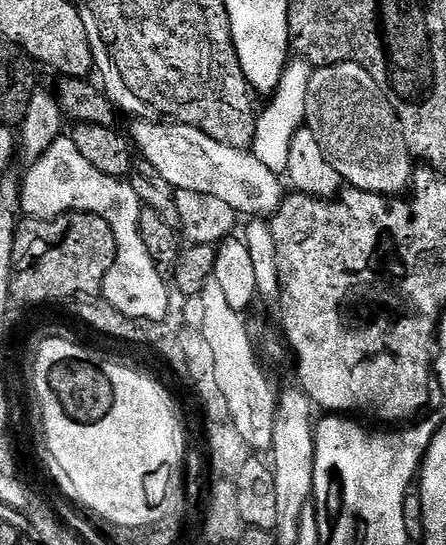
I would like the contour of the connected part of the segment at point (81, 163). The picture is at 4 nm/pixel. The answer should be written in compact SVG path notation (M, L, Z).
M68 135L59 136L35 163L29 164L28 170L26 179L24 175L24 191L30 194L30 200L27 203L25 200L25 210L27 207L30 210L27 212L45 213L50 217L64 215L68 211L92 212L104 217L108 225L112 225L112 233L116 237L118 260L104 277L101 298L132 319L161 324L161 319L170 311L171 288L148 257L148 249L140 237L138 221L144 207L129 182L98 171L80 154Z

